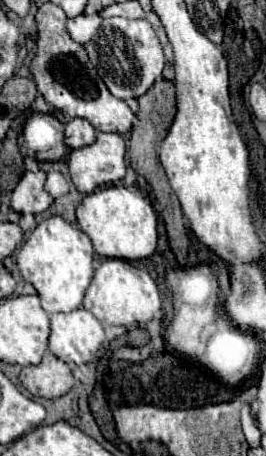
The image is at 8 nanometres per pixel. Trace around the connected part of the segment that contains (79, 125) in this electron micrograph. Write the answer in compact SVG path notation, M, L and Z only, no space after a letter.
M74 118L66 124L66 144L74 148L90 146L96 142L96 130L94 126L84 118Z

